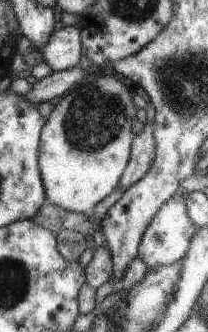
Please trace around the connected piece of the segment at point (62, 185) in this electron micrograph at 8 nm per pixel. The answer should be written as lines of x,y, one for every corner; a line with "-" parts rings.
101,73
89,82
79,83
53,107
41,129
38,149
38,168
46,199
51,203
70,212
87,214
98,201
116,189
130,161
130,145
134,139
131,123
136,119
137,107
131,103
131,94
113,74

